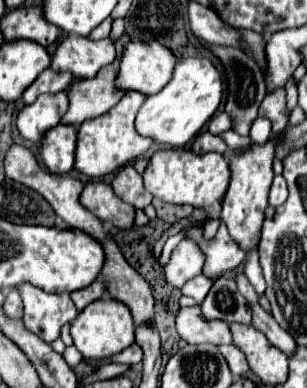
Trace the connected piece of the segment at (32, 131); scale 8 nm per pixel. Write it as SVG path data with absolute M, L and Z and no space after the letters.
M65 91L57 95L47 95L47 93L39 95L31 105L25 105L19 111L17 129L25 139L39 143L47 129L61 123L61 117L65 111L67 111Z

